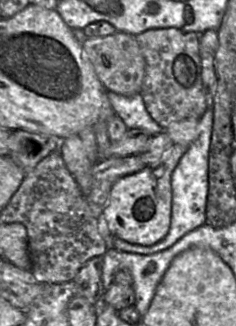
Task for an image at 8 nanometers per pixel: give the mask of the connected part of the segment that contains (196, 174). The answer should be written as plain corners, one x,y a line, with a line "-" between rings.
208,107
199,119
199,135
197,139
188,147
171,175
172,210
170,228
166,236
161,241
150,246
132,244
114,237
111,239
114,249
126,253
154,254
171,247
185,234
205,224
208,194
208,156
212,127
213,108

